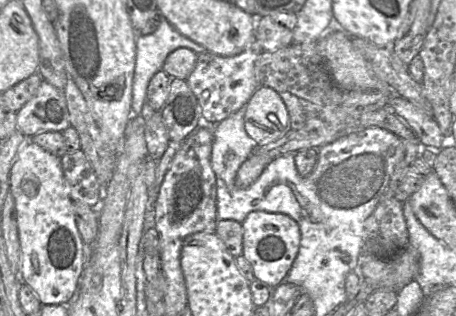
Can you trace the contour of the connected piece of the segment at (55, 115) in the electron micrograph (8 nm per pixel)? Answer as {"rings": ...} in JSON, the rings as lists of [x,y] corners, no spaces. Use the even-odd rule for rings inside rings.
{"rings":[[[45,80],[41,81],[36,94],[16,114],[17,130],[26,138],[32,138],[39,132],[62,132],[70,126],[64,95]]]}

